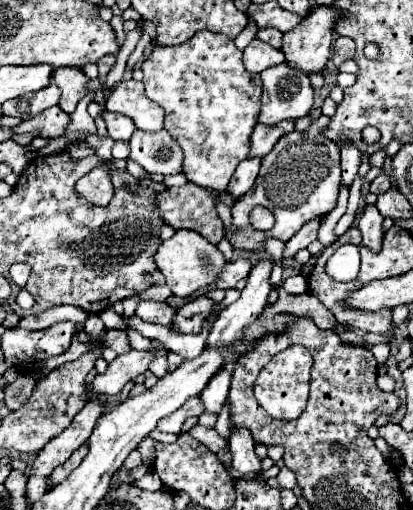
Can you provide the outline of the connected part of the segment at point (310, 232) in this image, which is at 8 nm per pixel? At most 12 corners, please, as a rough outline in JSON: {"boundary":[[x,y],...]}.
{"boundary":[[318,220],[308,224],[286,244],[282,258],[294,258],[318,238]]}

